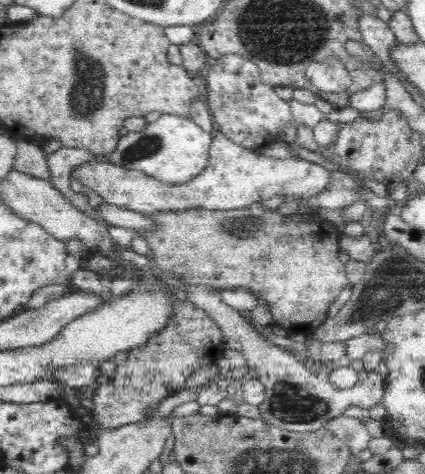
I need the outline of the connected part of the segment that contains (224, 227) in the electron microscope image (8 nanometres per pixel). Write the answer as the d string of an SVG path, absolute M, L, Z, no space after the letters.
M262 202L253 203L252 206L245 206L236 210L194 210L192 212L163 212L162 214L150 214L146 216L154 220L156 229L154 231L136 231L134 234L142 236L148 240L150 244L152 265L155 270L161 273L173 272L177 281L183 283L191 283L191 285L213 287L213 289L226 290L234 289L234 287L243 287L251 291L258 297L264 299L270 307L270 313L274 317L274 321L278 321L280 329L292 329L292 333L306 333L316 329L326 318L328 307L334 303L335 299L340 294L340 291L347 285L347 275L344 266L332 267L341 263L338 260L340 255L340 231L336 229L336 225L332 225L331 221L324 221L322 218L316 218L312 223L306 225L298 225L298 223L282 223L282 215L277 210L270 210L263 207Z

